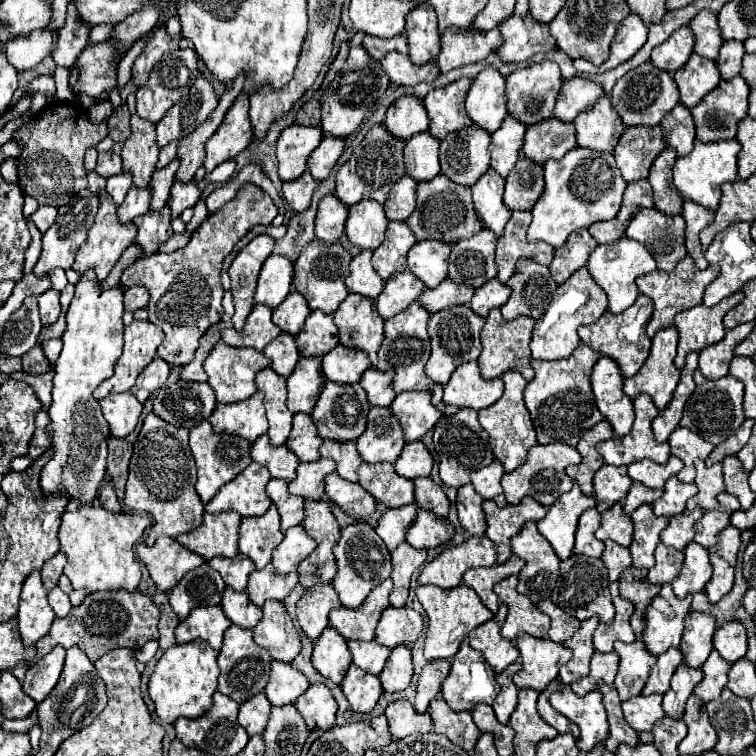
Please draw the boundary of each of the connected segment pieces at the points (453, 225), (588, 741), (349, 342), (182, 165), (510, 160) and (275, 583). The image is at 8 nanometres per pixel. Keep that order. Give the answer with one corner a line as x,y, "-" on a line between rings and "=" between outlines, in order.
439,174
433,180
419,182
417,186
417,208
415,212
407,218
409,228
417,236
417,240
443,240
447,244
455,244
459,240
471,238
477,234
483,224
477,218
471,202
471,188
455,184
447,176
=
569,684
559,686
559,690
551,692
549,696
551,706
567,716
571,722
575,722
581,728
581,736
577,740
579,750
591,750
595,744
605,742
609,730
607,730
607,714
603,708
603,694
599,690
593,690
585,696
577,696
=
349,294
333,314
339,328
339,342
349,348
365,350
377,364
377,350
383,340
383,318
377,314
373,300
361,294
=
237,78
233,82
233,86
227,88
227,92
223,94
223,98
219,100
219,106
213,110
211,118
205,120
201,126
197,126
197,130
193,130
193,134
189,134
187,138
183,138
179,142
179,148
177,148
177,160
179,160
179,170
175,174
175,180
177,182
191,182
197,168
203,164
203,158
205,158
205,142
207,138
213,136
213,132
219,128
219,124
223,122
223,116
225,112
229,110
231,102
241,94
241,88
239,84
243,82
245,78
=
507,116
497,132
491,134
491,168
503,178
513,170
525,142
527,126
=
269,564
263,570
255,570
249,576
249,586
247,586
247,594
251,598
253,604
263,606
267,600
285,600
289,596
289,592
295,588
297,584
297,572
289,572
289,574
277,574
275,568

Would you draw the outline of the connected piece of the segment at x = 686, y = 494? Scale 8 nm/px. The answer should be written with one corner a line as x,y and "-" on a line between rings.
671,476
667,482
665,482
665,488
663,488
663,496
657,498
651,506
653,506
653,512
657,516
675,516
675,514
681,514
685,510
685,502
697,494
697,486
691,482
679,482
677,476

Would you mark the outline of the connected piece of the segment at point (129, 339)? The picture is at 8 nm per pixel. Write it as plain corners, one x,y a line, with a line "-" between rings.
133,320
133,324
125,328
125,346
123,346
123,354
115,362
113,376
95,388
93,398
101,400
111,392
131,390
141,370
153,362
161,342
163,342
161,328
151,324
149,320
145,322

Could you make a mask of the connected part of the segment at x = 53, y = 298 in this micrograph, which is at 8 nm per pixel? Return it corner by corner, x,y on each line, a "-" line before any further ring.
51,288
39,296
39,314
41,314
41,324
45,328
57,322
59,312
61,312
61,306
59,306
59,292
57,290

